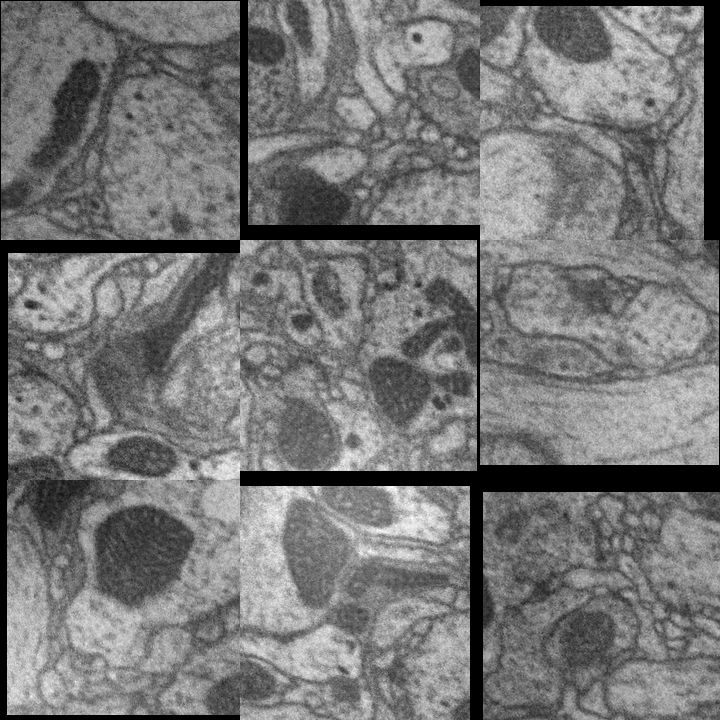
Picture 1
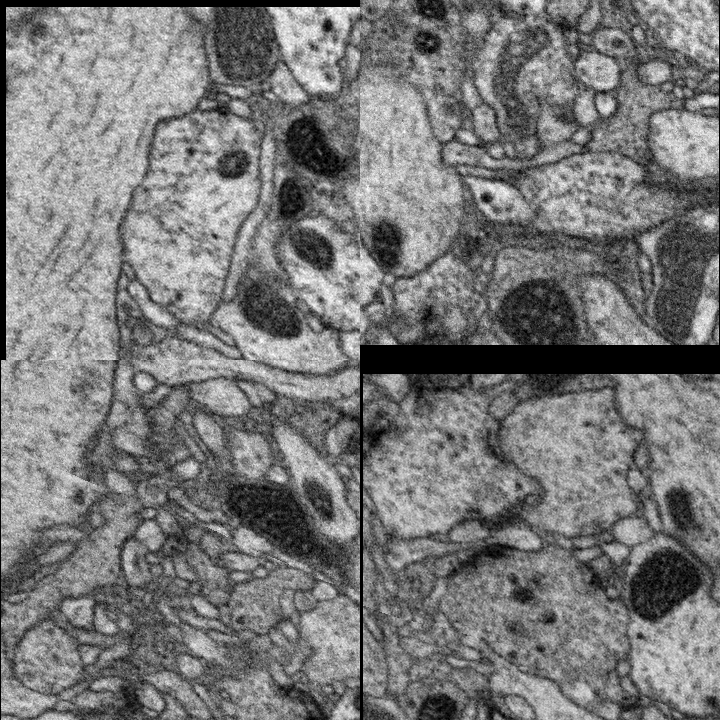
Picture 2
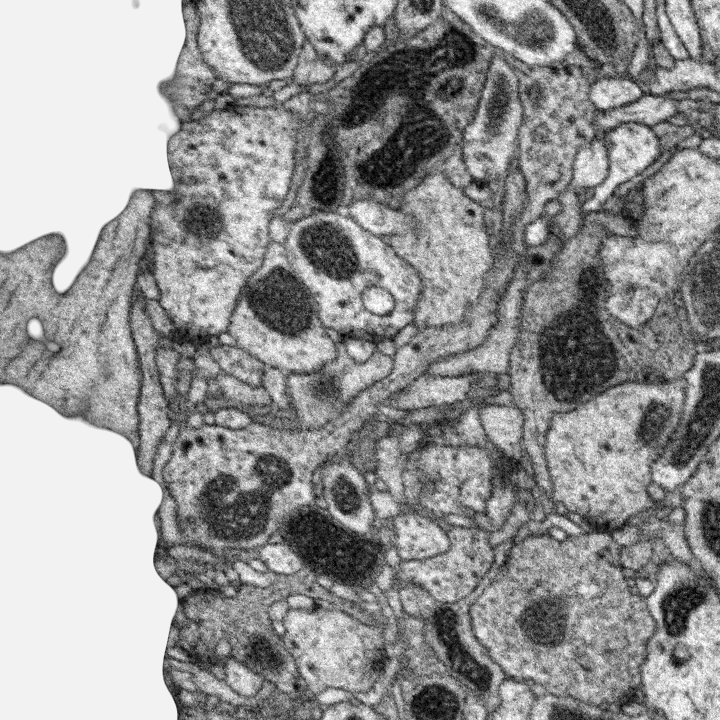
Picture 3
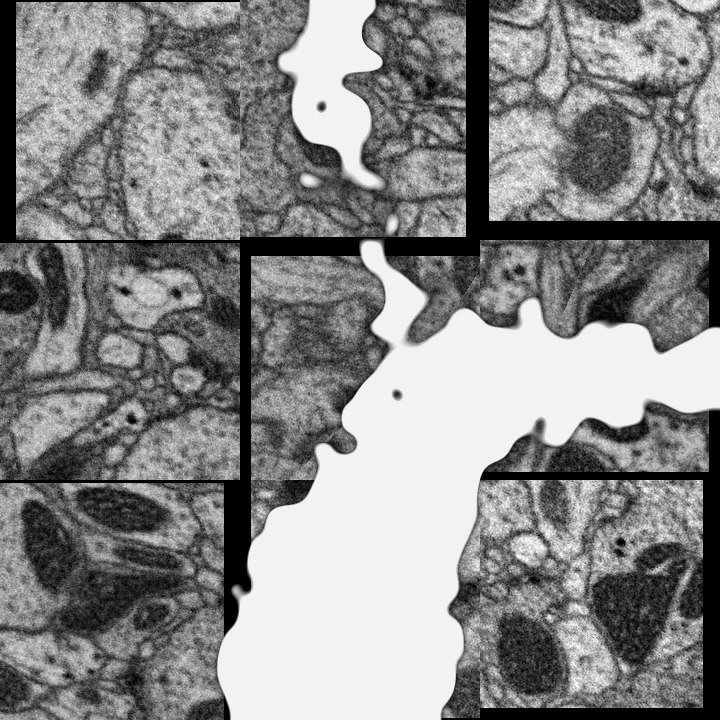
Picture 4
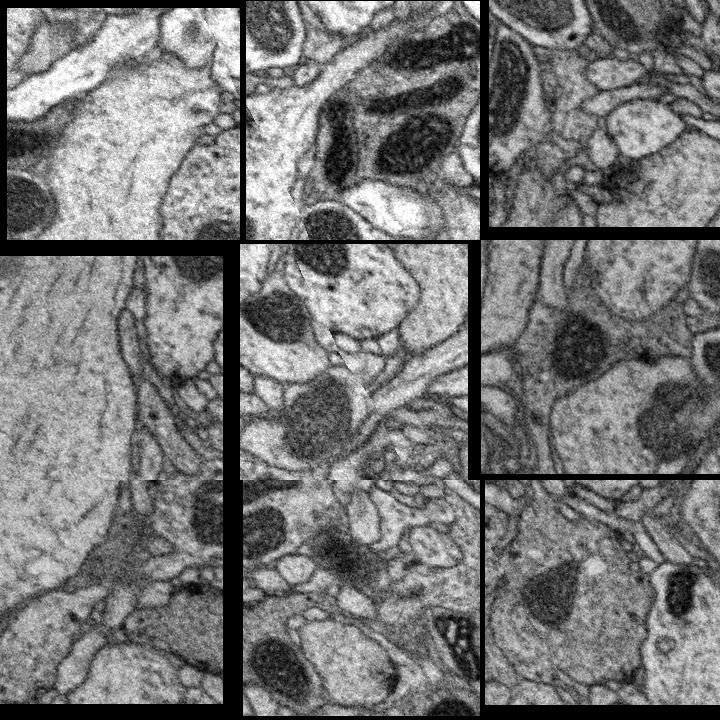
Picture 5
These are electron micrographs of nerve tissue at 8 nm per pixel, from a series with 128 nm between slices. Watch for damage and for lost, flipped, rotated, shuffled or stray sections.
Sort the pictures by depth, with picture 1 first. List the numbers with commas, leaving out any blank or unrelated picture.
1, 4, 5, 3, 2

